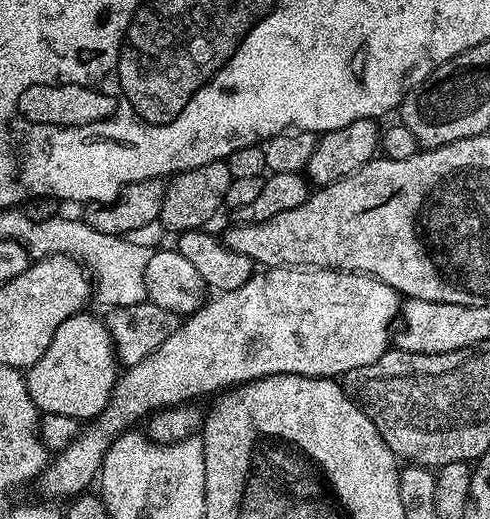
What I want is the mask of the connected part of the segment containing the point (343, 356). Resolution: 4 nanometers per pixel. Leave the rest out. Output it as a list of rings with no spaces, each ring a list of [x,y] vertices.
[[[267,267],[259,270],[251,279],[244,281],[244,285],[240,285],[240,289],[215,294],[213,298],[203,303],[202,308],[195,311],[194,314],[185,316],[179,322],[176,333],[172,333],[172,337],[168,337],[168,341],[164,341],[164,345],[160,345],[160,349],[156,349],[156,353],[148,353],[148,357],[144,357],[144,361],[126,367],[118,378],[118,384],[114,386],[114,392],[110,395],[108,405],[98,414],[97,419],[87,426],[90,427],[87,431],[85,428],[78,438],[72,440],[64,450],[57,452],[49,460],[46,470],[40,476],[40,484],[42,483],[43,489],[48,494],[59,495],[63,501],[89,492],[93,488],[90,486],[93,483],[95,486],[96,480],[99,478],[106,451],[119,435],[138,425],[134,423],[140,422],[142,418],[143,422],[147,416],[155,411],[165,411],[167,407],[176,407],[189,404],[191,401],[198,401],[194,399],[208,394],[209,391],[218,393],[223,389],[236,387],[240,383],[250,383],[253,379],[263,379],[269,375],[307,375],[317,379],[334,379],[335,377],[345,377],[351,371],[360,369],[364,365],[372,365],[372,361],[376,361],[384,352],[391,350],[392,328],[395,326],[399,315],[400,296],[398,292],[393,291],[388,285],[378,282],[377,279],[373,279],[371,275],[361,275],[355,271],[329,271],[327,267]]]

